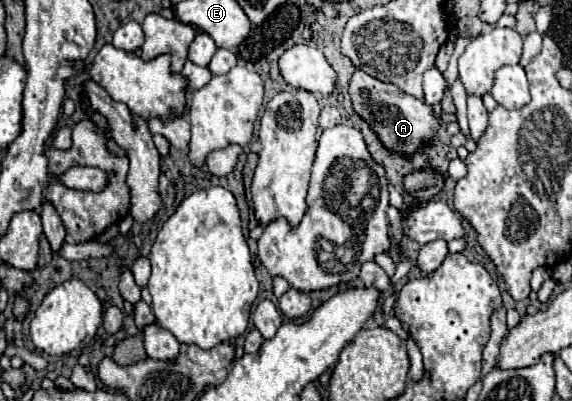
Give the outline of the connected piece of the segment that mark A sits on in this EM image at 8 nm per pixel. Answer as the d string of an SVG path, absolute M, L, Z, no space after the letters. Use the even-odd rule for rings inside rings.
M355 70L351 82L349 82L349 94L353 100L355 112L365 118L371 128L377 132L385 148L399 150L405 154L413 154L419 150L421 142L435 136L435 130L441 122L449 122L451 116L445 116L445 120L435 118L433 108L429 108L423 100L417 100L405 92L401 92L395 84L383 84L381 80L375 80L373 76Z

